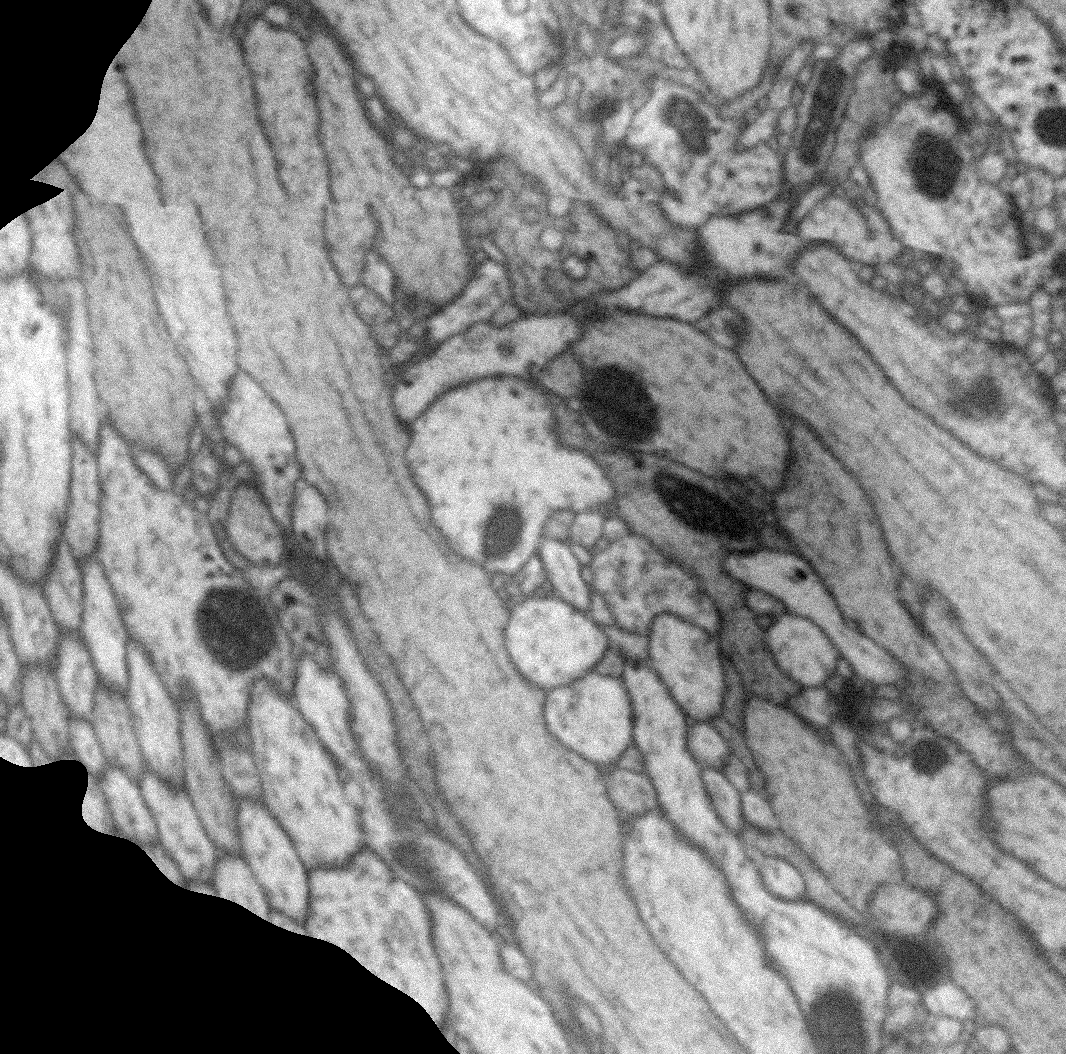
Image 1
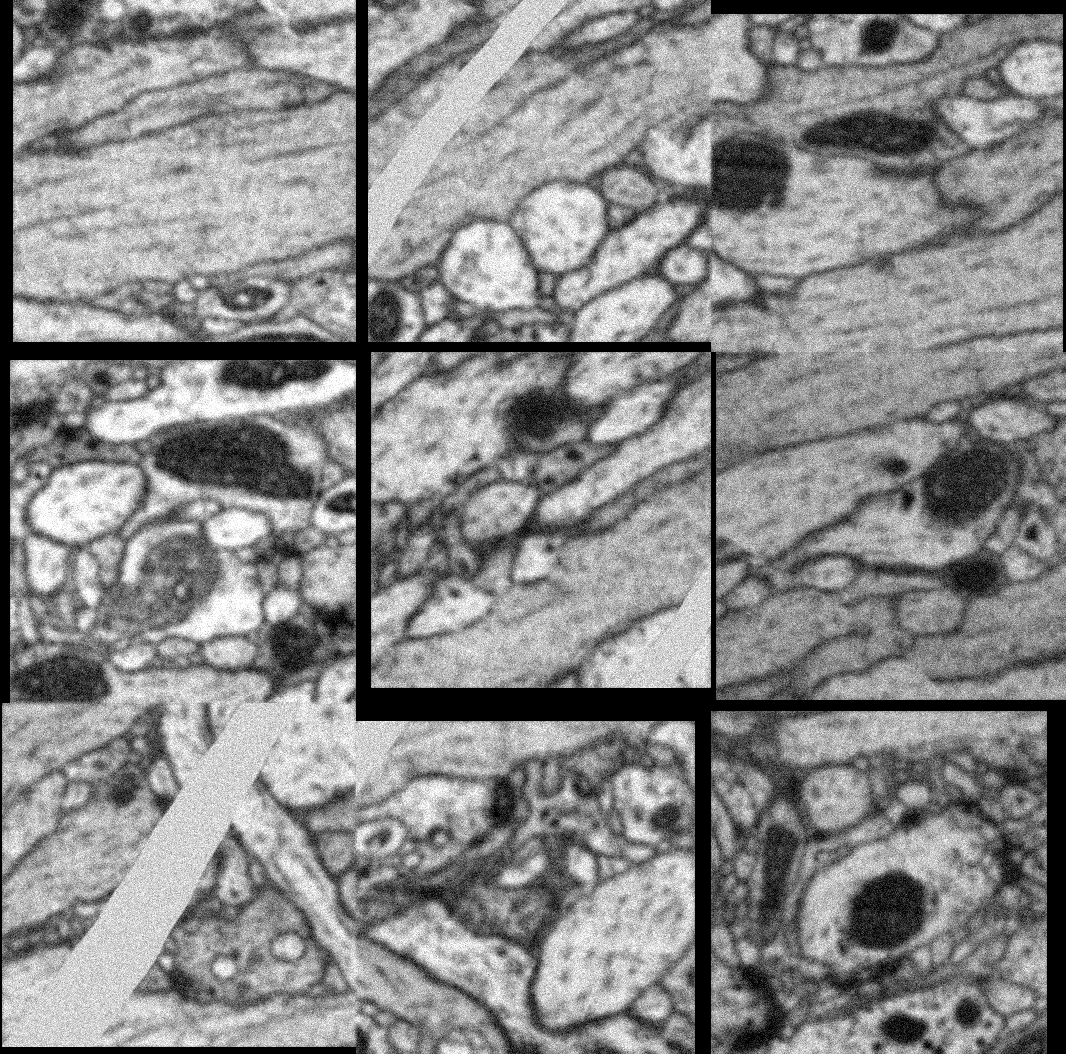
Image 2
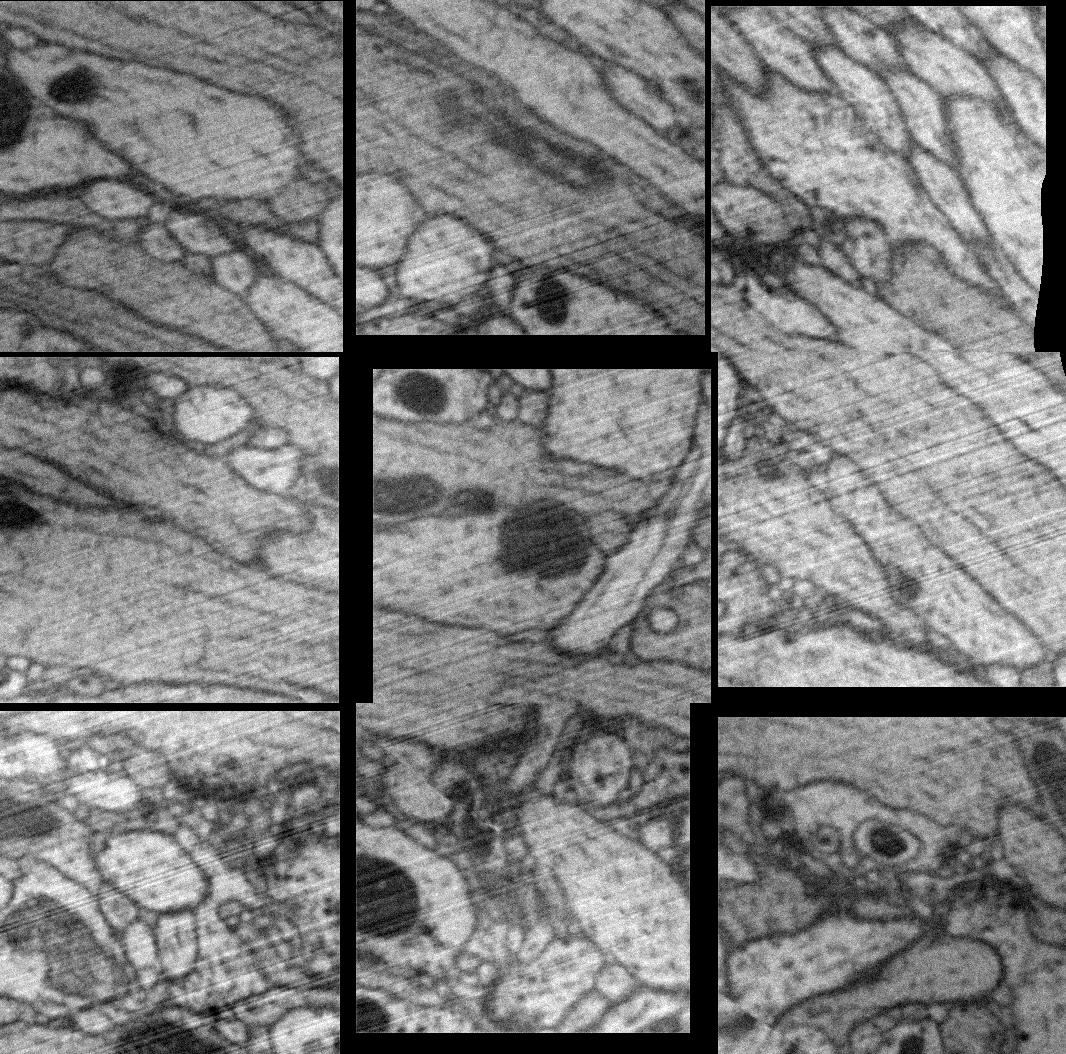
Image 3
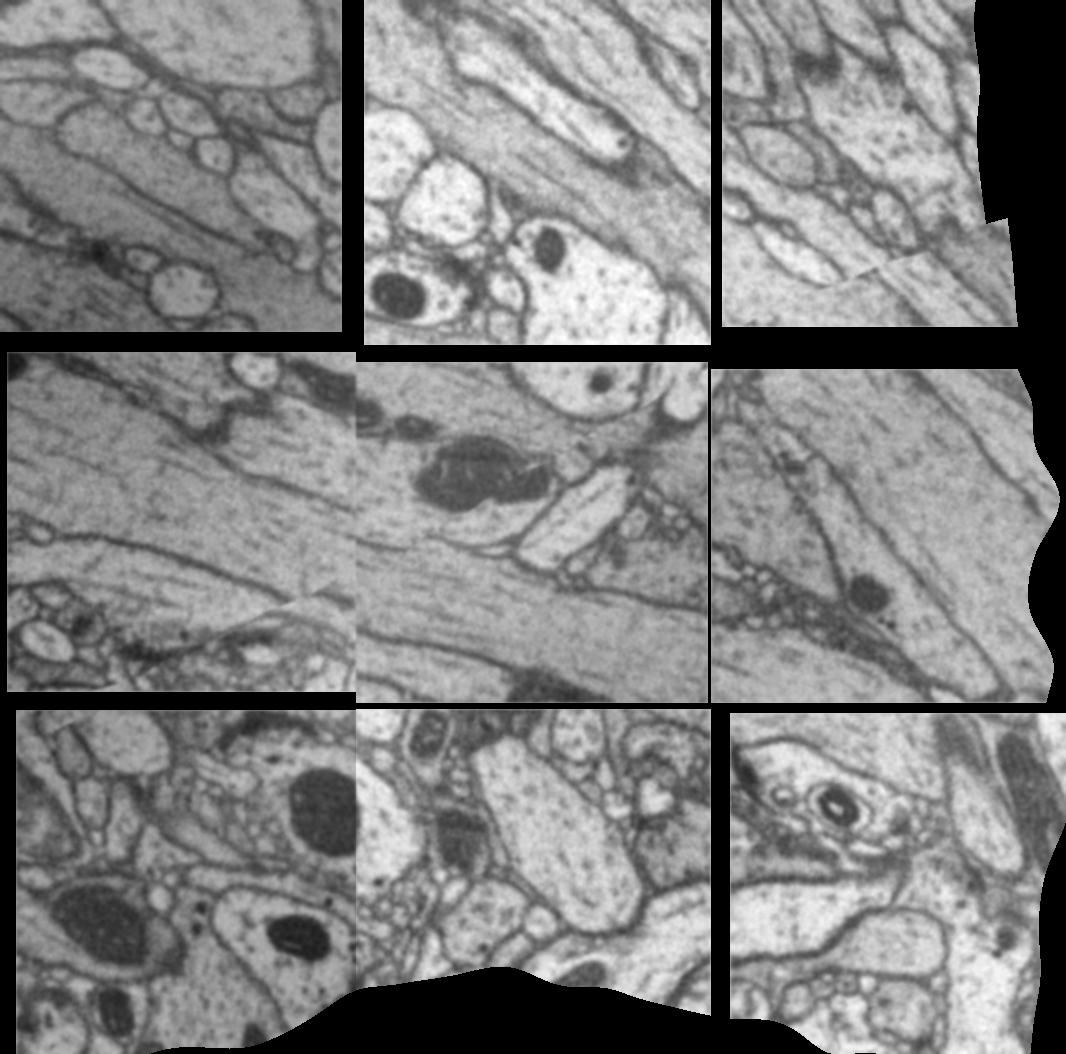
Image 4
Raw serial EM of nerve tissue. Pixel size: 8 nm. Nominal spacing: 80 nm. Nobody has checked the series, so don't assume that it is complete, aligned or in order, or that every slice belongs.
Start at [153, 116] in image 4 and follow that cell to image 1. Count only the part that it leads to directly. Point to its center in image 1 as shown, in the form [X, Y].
[757, 811]

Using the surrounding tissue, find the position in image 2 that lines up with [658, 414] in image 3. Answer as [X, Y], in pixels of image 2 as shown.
[289, 734]

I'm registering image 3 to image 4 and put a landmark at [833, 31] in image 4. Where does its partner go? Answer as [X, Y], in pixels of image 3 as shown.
[789, 82]

